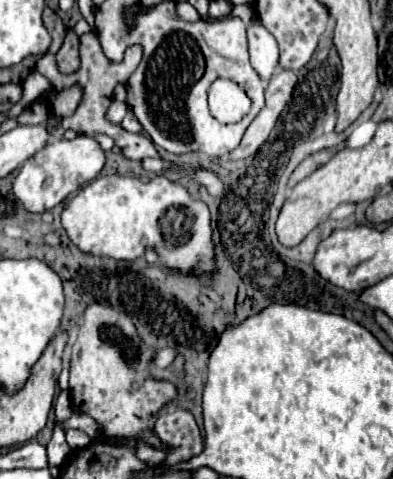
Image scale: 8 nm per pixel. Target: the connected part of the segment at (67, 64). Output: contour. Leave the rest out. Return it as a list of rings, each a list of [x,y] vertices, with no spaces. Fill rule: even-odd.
[[[72,28],[66,32],[66,40],[64,40],[62,48],[56,54],[56,66],[58,66],[58,70],[62,74],[72,74],[80,66],[80,58],[78,58],[78,36],[76,36],[76,32]]]

